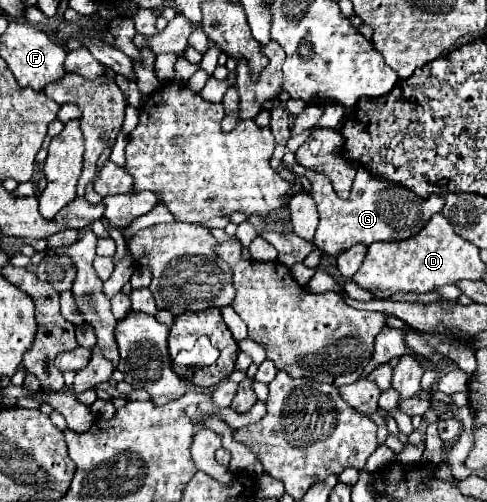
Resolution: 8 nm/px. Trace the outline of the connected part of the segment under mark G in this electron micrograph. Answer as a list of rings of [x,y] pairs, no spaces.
[[[293,165],[289,169],[295,175],[309,177],[309,181],[313,185],[313,191],[309,195],[315,199],[317,209],[319,209],[319,217],[321,217],[313,243],[327,255],[339,255],[339,253],[343,253],[349,247],[359,245],[359,243],[371,245],[375,241],[409,239],[413,235],[417,235],[419,229],[425,227],[435,213],[441,213],[441,209],[443,209],[443,199],[439,195],[433,195],[429,199],[421,199],[413,191],[409,191],[401,185],[373,177],[363,167],[357,169],[357,177],[355,177],[349,199],[341,199],[333,191],[333,185],[325,177],[321,177],[319,173],[309,171],[301,165]]]

